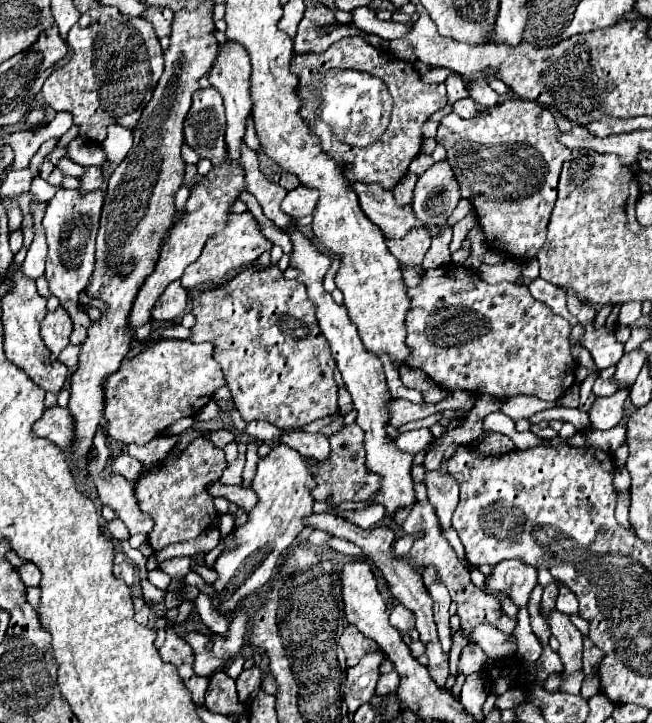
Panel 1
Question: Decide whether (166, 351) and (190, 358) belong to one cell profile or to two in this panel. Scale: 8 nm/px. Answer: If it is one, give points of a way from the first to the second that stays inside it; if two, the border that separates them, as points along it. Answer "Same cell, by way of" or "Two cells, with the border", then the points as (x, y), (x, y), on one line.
Same cell, by way of (176, 359)

